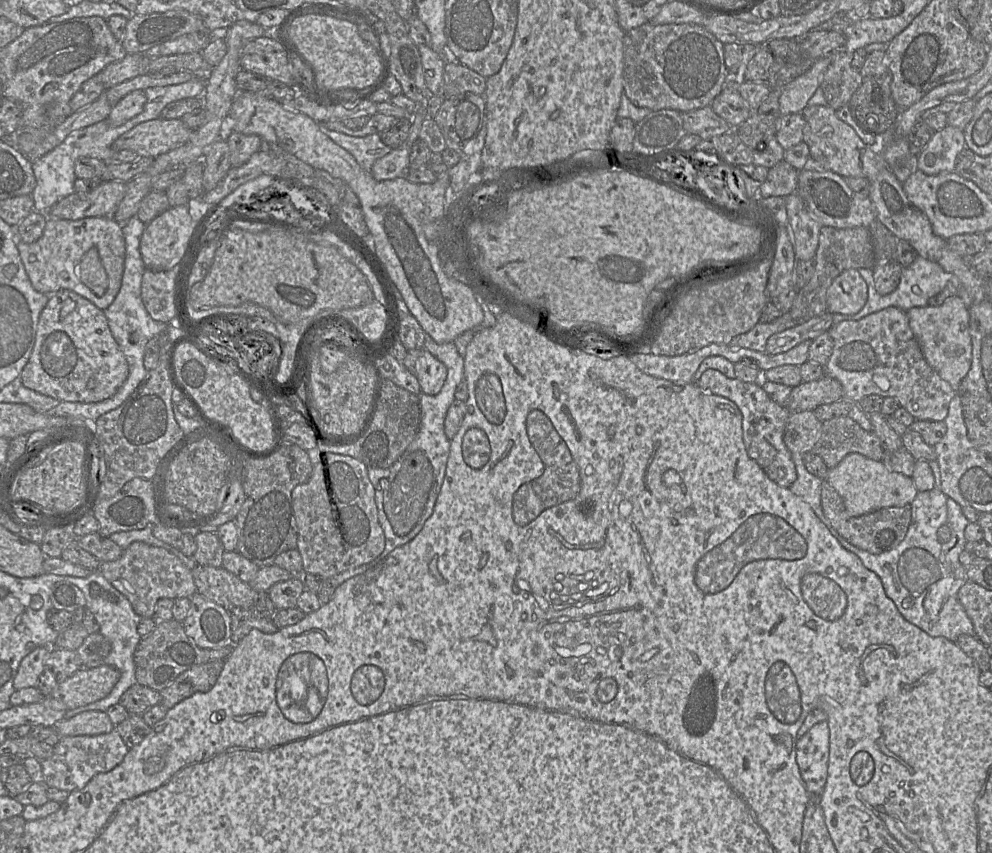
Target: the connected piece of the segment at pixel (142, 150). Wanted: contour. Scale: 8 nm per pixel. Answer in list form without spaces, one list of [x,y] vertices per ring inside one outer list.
[[[156,118],[143,122],[121,135],[113,142],[112,149],[115,152],[119,152],[121,150],[131,150],[139,157],[155,158],[158,155],[165,154],[186,143],[192,133],[193,130],[189,129],[181,119]]]

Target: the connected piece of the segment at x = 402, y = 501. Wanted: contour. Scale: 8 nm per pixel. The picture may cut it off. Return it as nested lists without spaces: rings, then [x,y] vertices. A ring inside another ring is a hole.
[[[425,333],[424,348],[446,366],[446,381],[438,394],[428,395],[421,391],[418,395],[421,407],[420,429],[403,455],[388,468],[367,467],[369,479],[375,489],[378,520],[385,534],[385,548],[376,562],[347,570],[334,577],[322,578],[333,588],[366,572],[394,549],[410,542],[422,530],[433,512],[445,477],[450,452],[451,440],[445,434],[444,421],[450,405],[455,400],[456,387],[464,380],[464,357],[459,354],[454,342],[440,344],[427,333]]]

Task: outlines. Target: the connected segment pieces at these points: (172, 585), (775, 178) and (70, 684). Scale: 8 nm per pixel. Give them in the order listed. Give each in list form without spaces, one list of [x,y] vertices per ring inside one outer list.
[[[141,541],[132,542],[117,560],[101,562],[99,571],[128,599],[134,611],[142,618],[154,617],[155,606],[159,599],[190,598],[197,592],[192,571],[175,555],[164,548]]]
[[[781,160],[772,168],[769,168],[767,178],[760,186],[759,196],[756,199],[764,199],[770,196],[787,197],[796,192],[799,171],[790,165],[787,161]]]
[[[114,666],[82,667],[59,682],[49,697],[63,703],[66,709],[72,710],[105,698],[119,678],[120,671]]]

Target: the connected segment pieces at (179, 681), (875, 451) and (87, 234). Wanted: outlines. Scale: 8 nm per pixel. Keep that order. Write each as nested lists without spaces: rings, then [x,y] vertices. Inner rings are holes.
[[[213,660],[181,673],[169,686],[160,691],[160,704],[170,709],[197,692],[210,690],[216,683],[223,666],[224,660]]]
[[[849,416],[824,421],[811,452],[819,455],[828,469],[837,466],[850,453],[858,453],[875,461],[883,461],[884,455],[877,435],[864,430]]]
[[[47,217],[38,240],[33,243],[17,240],[16,244],[22,265],[33,288],[43,294],[68,289],[88,299],[99,309],[107,309],[117,296],[122,283],[126,252],[122,224],[112,217],[88,217],[79,220]],[[91,248],[97,248],[108,277],[108,288],[102,297],[96,296],[78,277],[80,261]]]

